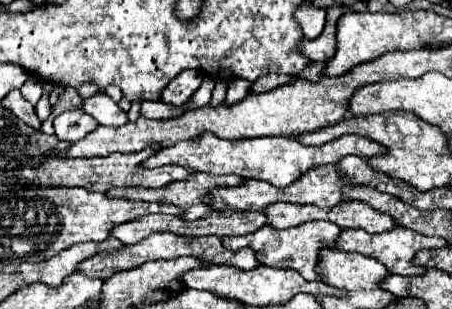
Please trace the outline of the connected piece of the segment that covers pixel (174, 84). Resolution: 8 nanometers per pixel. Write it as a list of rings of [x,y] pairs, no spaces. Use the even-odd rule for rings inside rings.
[[[183,71],[179,73],[163,91],[163,101],[171,103],[175,107],[181,107],[183,103],[189,101],[189,97],[199,89],[199,85],[203,83],[203,73],[201,71]]]

